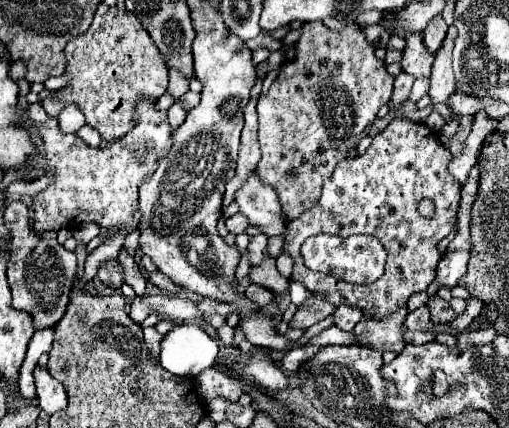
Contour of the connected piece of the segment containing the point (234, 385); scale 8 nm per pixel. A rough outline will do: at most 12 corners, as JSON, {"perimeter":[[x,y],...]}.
{"perimeter":[[206,369],[196,377],[204,403],[222,395],[234,403],[244,393],[242,379]]}

